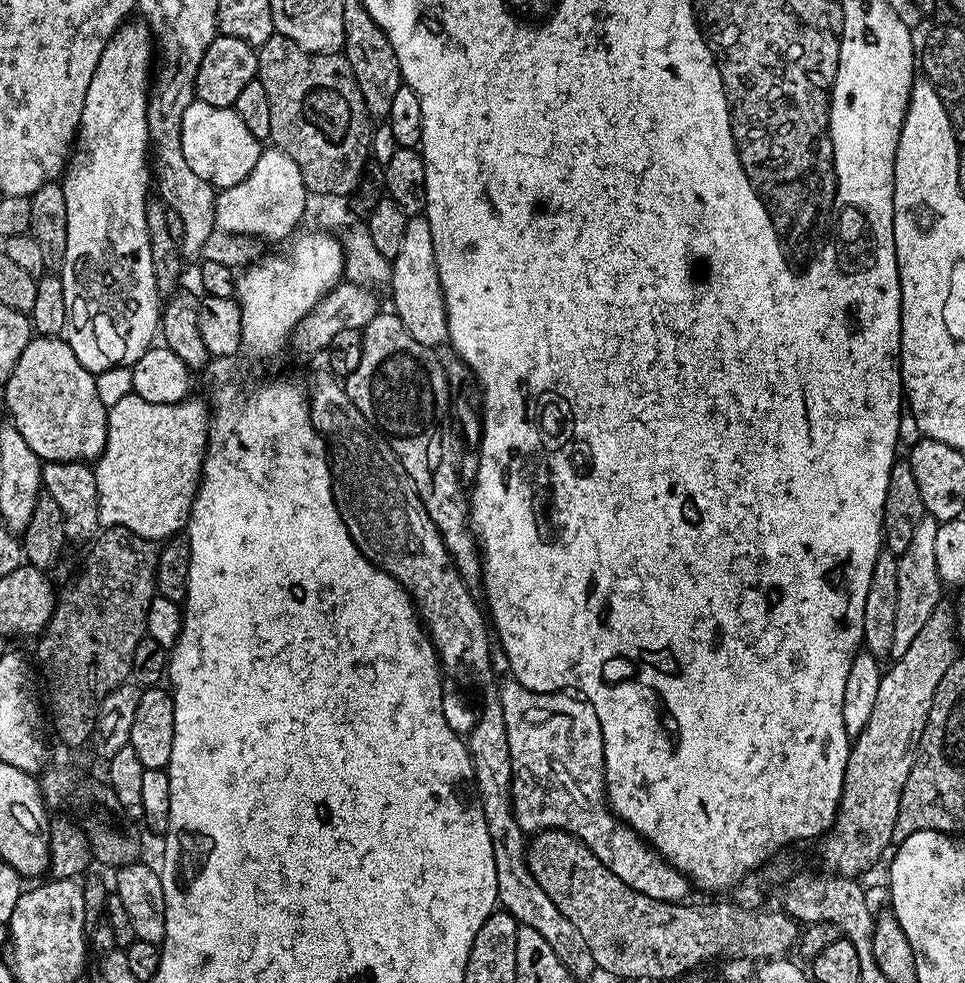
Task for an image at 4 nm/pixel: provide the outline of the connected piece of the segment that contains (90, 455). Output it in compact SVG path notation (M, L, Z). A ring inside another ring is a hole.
M33 335L32 341L26 346L26 350L22 350L22 358L18 358L18 362L14 366L14 370L8 375L8 380L2 385L4 392L4 404L8 407L10 422L22 434L22 438L26 438L30 450L34 450L34 454L38 454L41 461L50 460L78 460L81 462L92 462L103 454L104 447L107 444L107 426L109 405L102 402L102 398L98 396L98 386L96 385L96 377L93 373L86 370L86 366L82 366L82 362L78 362L78 358L74 358L74 350L70 350L67 339L60 336L38 336Z

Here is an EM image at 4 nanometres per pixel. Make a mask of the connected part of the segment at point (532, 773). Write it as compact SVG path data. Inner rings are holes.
M511 678L501 679L498 687L502 718L506 718L506 742L510 742L512 809L518 826L522 826L526 834L558 828L561 832L577 836L598 858L598 862L610 870L610 874L618 874L626 886L638 890L638 894L649 896L652 893L652 876L672 876L672 865L633 828L620 823L608 806L604 786L604 739L594 706L567 691L531 692Z

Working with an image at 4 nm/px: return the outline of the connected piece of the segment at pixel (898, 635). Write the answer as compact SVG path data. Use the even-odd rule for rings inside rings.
M927 514L924 515L922 522L918 522L918 530L914 530L910 546L906 546L906 550L898 558L898 615L894 622L894 642L891 650L893 657L906 654L910 642L914 642L918 635L918 630L922 630L926 618L930 618L937 604L941 603L942 581L934 558L934 538L938 538L939 529L940 524L937 521Z

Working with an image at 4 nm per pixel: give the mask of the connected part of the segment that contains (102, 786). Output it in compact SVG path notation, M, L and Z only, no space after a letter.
M49 767L39 781L40 791L44 793L44 803L49 809L69 808L75 819L88 836L95 863L113 864L119 870L126 864L137 863L140 856L140 840L136 837L137 825L124 812L123 806L114 798L107 783L91 780L72 768Z

